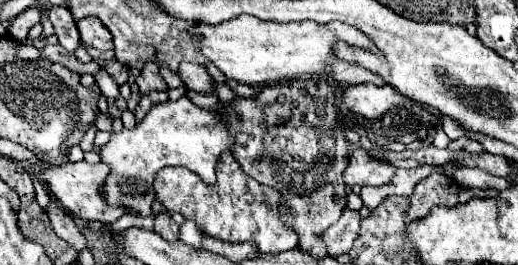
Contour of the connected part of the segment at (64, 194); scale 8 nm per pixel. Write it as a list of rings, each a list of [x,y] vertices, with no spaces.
[[[79,161],[79,163],[65,163],[65,165],[59,165],[59,167],[43,169],[41,177],[49,185],[49,191],[53,191],[53,195],[59,199],[59,203],[67,211],[71,211],[75,217],[79,217],[83,221],[115,223],[127,211],[123,209],[123,205],[113,207],[113,205],[107,205],[107,201],[103,201],[103,181],[107,179],[107,173],[109,173],[109,169],[103,163],[91,165],[87,161]]]

